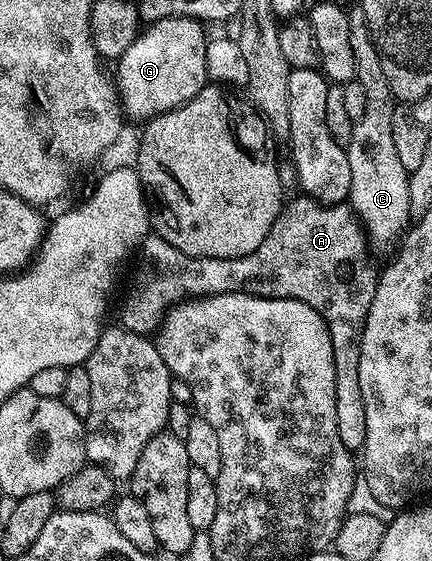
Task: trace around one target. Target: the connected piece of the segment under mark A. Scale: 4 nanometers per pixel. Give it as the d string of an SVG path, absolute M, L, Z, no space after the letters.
M298 67L290 73L290 125L286 142L292 146L290 159L295 163L300 178L299 190L305 191L309 196L297 194L292 197L297 199L289 198L280 208L270 233L266 233L266 241L262 241L262 245L258 245L254 253L246 253L246 257L190 257L174 249L174 245L166 242L161 235L149 233L138 248L140 260L136 263L136 272L132 275L128 296L120 307L118 323L128 331L148 337L164 326L164 319L170 309L184 303L189 297L202 299L207 295L225 295L231 291L261 295L267 299L295 299L310 305L310 309L318 309L330 329L330 341L334 345L338 437L342 437L342 445L346 445L349 451L360 453L363 452L366 441L366 405L362 405L362 385L358 385L360 333L368 316L370 301L374 301L378 267L372 264L372 255L368 252L370 239L363 223L345 202L350 193L350 161L346 148L338 145L338 141L330 137L330 129L326 129L326 93L329 86L329 80L325 79L316 67Z

